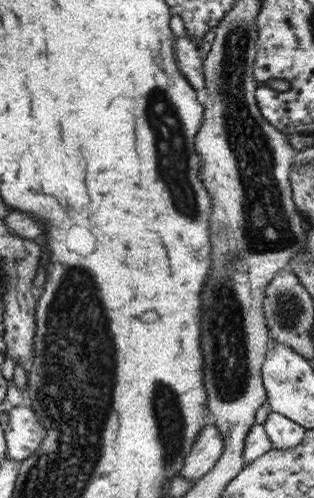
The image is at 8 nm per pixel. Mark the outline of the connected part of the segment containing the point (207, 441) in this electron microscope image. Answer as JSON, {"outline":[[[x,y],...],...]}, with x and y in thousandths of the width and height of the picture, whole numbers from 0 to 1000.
{"outline":[[[653,853],[627,867],[611,900],[583,920],[570,954],[602,968],[640,960],[691,928],[710,904],[704,869],[685,853]]]}

